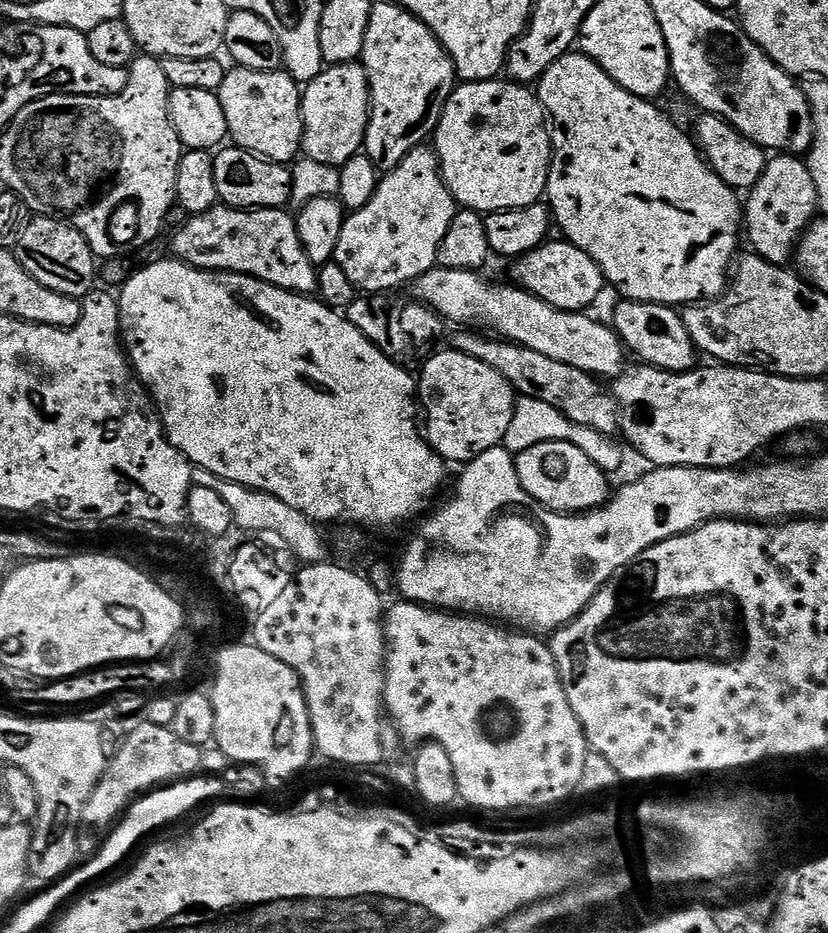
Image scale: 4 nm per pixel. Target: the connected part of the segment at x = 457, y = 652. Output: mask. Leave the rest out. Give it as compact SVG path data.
M411 602L399 603L400 604L394 605L393 608L389 607L384 617L384 647L386 649L384 654L384 711L397 737L399 737L401 741L409 740L409 742L412 743L412 746L419 746L425 742L440 744L442 750L446 750L446 754L450 754L450 763L454 766L454 778L458 782L458 790L460 791L459 799L461 801L465 800L468 804L473 804L476 808L489 808L492 812L504 812L507 808L532 808L535 804L556 804L559 800L566 799L572 791L577 791L582 782L582 770L585 769L586 756L590 749L586 734L582 730L582 726L578 722L578 718L574 714L574 710L566 698L566 690L560 681L560 675L556 669L554 654L552 653L551 647L549 647L545 641L543 644L543 642L540 641L543 639L541 639L539 635L525 634L519 630L509 630L507 627L497 626L495 623L489 622L484 618L473 618L468 614L453 614L447 610L437 610L431 606L413 604Z

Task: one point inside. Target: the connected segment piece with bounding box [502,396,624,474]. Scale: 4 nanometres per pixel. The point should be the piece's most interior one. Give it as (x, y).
(534, 422)

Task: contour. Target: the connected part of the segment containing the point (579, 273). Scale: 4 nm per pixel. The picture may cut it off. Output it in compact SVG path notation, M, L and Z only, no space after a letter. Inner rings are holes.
M553 239L545 242L532 252L519 257L512 268L511 279L525 292L534 294L542 302L554 306L558 310L567 312L584 312L600 296L600 291L606 288L606 281L602 270L578 246L569 244L567 239ZM553 243L553 244L552 244ZM516 279L516 280L515 280Z

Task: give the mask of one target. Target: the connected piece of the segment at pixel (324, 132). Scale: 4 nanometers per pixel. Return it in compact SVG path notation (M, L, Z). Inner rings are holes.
M363 63L333 64L325 67L309 84L303 85L300 97L304 142L302 152L307 159L339 168L364 147L372 95Z

